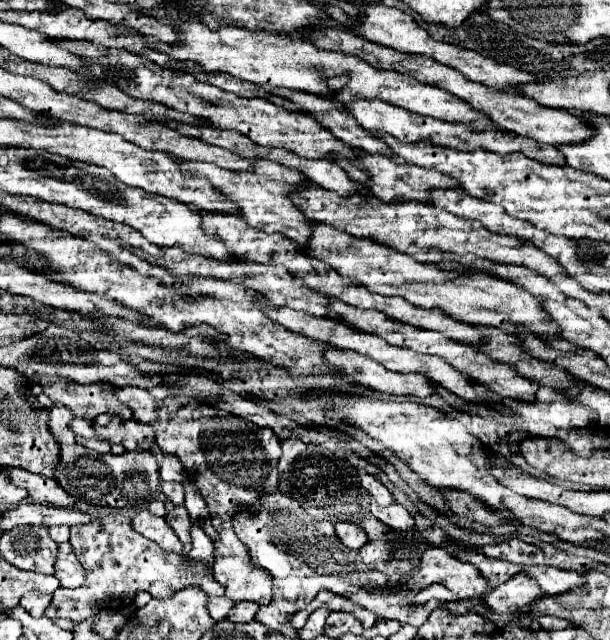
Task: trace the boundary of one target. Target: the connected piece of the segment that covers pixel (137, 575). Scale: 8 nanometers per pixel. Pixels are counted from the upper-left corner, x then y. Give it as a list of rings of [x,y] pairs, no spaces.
[[[110,515],[98,519],[92,525],[76,525],[70,529],[70,545],[86,569],[86,581],[78,589],[60,587],[54,591],[52,603],[46,609],[46,617],[64,617],[70,621],[84,621],[92,613],[104,607],[124,607],[130,605],[138,591],[148,591],[154,599],[170,599],[176,591],[196,585],[204,589],[208,595],[222,595],[224,587],[220,587],[214,579],[212,567],[206,567],[200,561],[190,563],[186,557],[178,553],[168,553],[160,549],[156,543],[146,539],[144,535],[132,531],[130,517]]]

